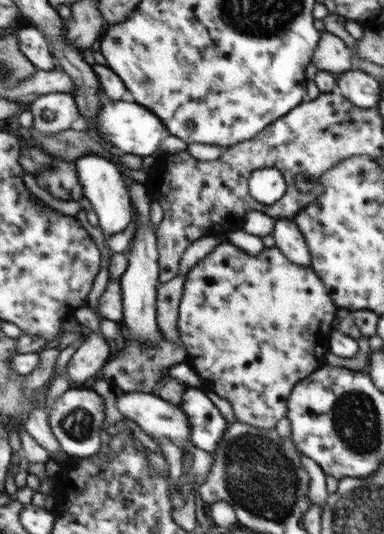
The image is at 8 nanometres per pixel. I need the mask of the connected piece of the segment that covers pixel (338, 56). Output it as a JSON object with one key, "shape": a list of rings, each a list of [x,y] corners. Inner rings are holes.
{"shape":[[[323,30],[320,33],[319,46],[315,48],[311,63],[317,71],[323,70],[339,76],[349,70],[351,50],[337,35]]]}

